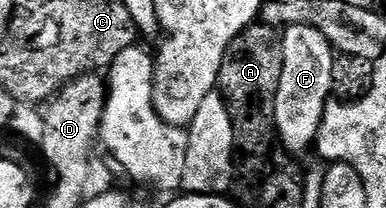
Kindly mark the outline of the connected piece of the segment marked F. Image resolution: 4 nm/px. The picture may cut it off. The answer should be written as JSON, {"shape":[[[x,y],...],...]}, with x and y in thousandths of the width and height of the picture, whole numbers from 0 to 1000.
{"shape":[[[754,115],[733,149],[733,317],[723,380],[720,452],[712,457],[712,587],[723,688],[736,688],[733,726],[746,740],[788,731],[806,716],[829,639],[832,572],[839,563],[842,510],[852,486],[863,413],[863,298],[868,245],[852,192],[819,130],[790,115]]]}

